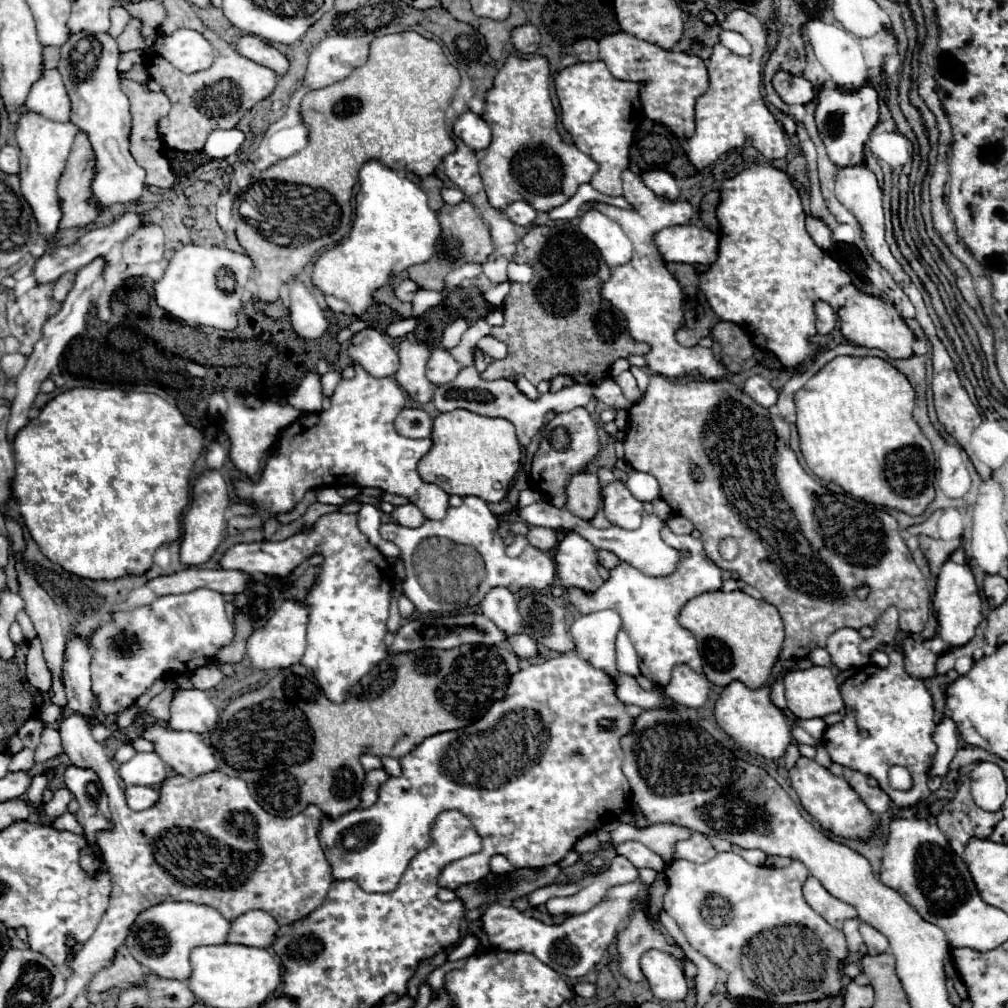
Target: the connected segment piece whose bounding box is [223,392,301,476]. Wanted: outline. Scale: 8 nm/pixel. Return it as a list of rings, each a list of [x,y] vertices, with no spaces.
[[[231,392],[225,396],[229,402],[229,410],[225,414],[225,432],[231,440],[231,448],[229,448],[229,458],[235,464],[235,468],[245,474],[245,476],[253,476],[257,474],[257,470],[261,468],[261,460],[263,454],[271,448],[271,444],[275,442],[281,426],[289,426],[293,420],[297,420],[301,416],[299,410],[295,410],[293,406],[279,406],[277,402],[269,400],[265,404],[261,404],[259,408],[247,408],[243,406],[243,400]]]

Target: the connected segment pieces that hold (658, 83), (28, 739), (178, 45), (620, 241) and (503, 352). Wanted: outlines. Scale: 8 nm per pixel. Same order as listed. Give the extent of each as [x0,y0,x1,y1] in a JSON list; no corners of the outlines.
[[599,32,709,138],[19,718,43,748],[147,30,213,74],[579,208,631,268],[479,336,507,360]]

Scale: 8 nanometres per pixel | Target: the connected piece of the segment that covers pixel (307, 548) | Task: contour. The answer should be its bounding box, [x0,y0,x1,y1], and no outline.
[219,512,395,702]

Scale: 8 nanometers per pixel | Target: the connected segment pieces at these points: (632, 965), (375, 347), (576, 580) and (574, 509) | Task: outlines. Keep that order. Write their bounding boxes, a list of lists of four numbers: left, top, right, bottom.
[[617,908,685,982],[347,328,399,376],[555,534,603,590],[565,472,599,520]]

